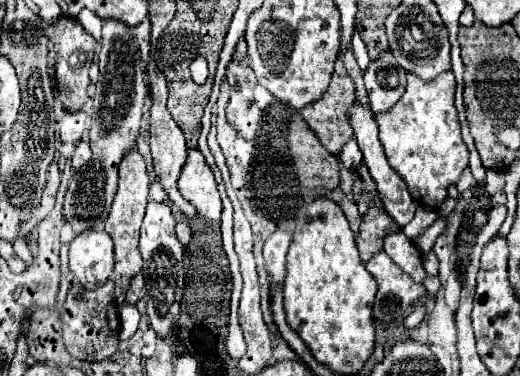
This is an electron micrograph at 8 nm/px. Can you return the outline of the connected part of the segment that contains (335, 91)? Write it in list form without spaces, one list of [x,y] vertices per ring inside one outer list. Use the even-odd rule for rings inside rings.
[[[341,59],[335,61],[335,71],[333,71],[333,77],[331,77],[331,83],[329,83],[329,89],[323,93],[323,97],[315,103],[309,103],[305,109],[299,111],[299,115],[303,117],[303,121],[309,125],[309,129],[313,129],[313,133],[319,137],[319,141],[325,145],[325,149],[333,155],[337,155],[341,151],[341,147],[351,139],[353,135],[353,129],[349,125],[349,119],[347,119],[347,107],[353,103],[355,99],[355,87],[353,87],[353,81],[343,65]]]

